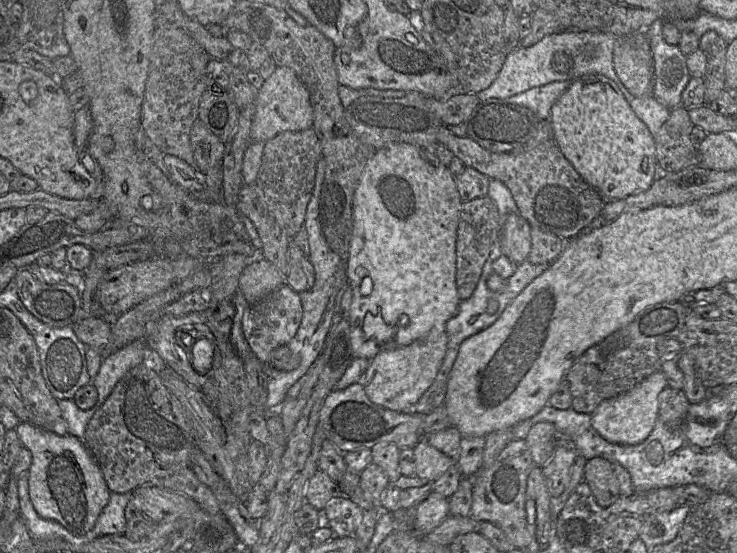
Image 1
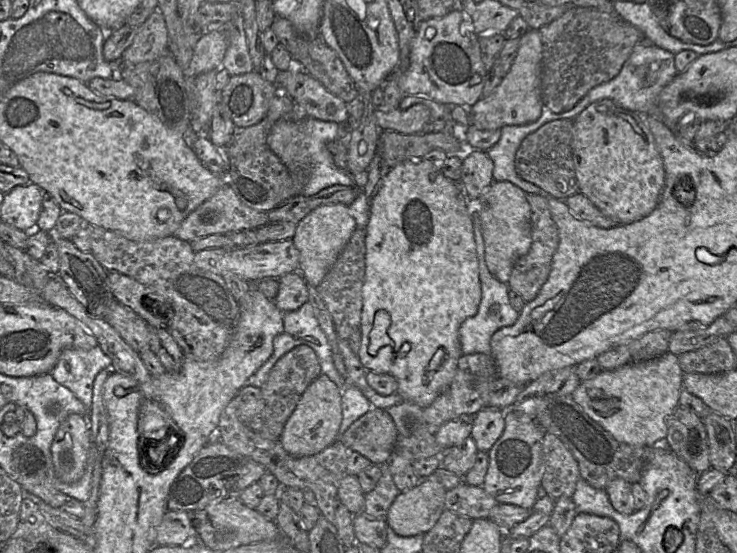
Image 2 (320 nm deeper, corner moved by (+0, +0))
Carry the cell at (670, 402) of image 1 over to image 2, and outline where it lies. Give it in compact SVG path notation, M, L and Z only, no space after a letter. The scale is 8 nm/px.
M680 405L674 410L667 420L666 442L696 473L711 468L704 421L691 410Z

